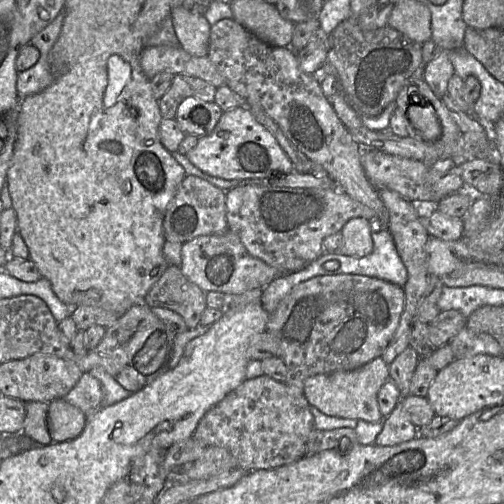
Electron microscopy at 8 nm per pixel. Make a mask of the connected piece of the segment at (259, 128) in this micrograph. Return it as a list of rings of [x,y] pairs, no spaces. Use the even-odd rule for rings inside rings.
[[[245,105],[223,111],[213,131],[199,138],[186,156],[202,172],[225,180],[279,178],[294,172],[291,160],[273,134],[256,120]]]

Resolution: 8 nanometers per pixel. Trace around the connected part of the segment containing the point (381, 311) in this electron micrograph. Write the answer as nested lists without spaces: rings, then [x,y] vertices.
[[[337,274],[315,276],[294,286],[292,290],[280,301],[275,311],[269,314],[266,326],[266,330],[272,333],[279,342],[279,357],[284,361],[287,367],[285,383],[291,387],[297,388],[303,393],[304,383],[309,377],[318,374],[329,374],[337,371],[354,370],[381,356],[385,352],[398,328],[404,307],[405,293],[402,287],[382,279],[364,275]]]

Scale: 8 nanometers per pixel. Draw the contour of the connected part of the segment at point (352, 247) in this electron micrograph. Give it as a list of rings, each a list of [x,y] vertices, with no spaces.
[[[352,218],[341,229],[343,236],[342,245],[335,253],[322,253],[323,254],[343,254],[347,256],[364,257],[369,255],[373,251],[372,231],[377,226],[373,222],[366,220],[365,218]]]

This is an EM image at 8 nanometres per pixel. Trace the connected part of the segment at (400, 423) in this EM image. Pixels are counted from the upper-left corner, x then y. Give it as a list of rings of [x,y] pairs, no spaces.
[[[401,400],[383,421],[383,429],[377,435],[375,444],[392,446],[411,440],[418,435],[420,427],[415,426],[406,415]]]

